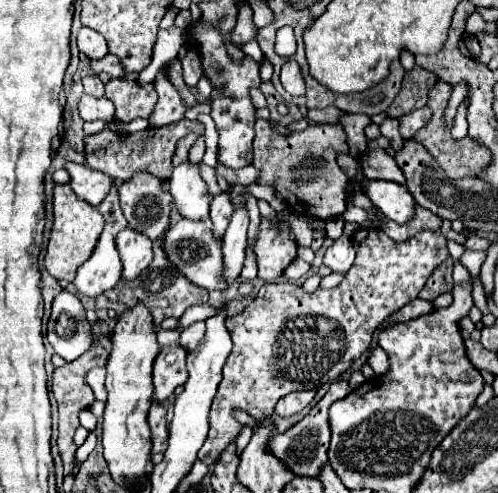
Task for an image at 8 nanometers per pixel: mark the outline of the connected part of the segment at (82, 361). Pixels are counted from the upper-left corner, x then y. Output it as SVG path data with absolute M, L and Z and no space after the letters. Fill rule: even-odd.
M96 323L92 325L94 327L94 349L90 349L88 353L84 353L80 359L76 359L74 363L66 363L64 367L56 369L54 371L54 377L52 377L52 391L54 391L54 399L58 401L58 413L60 413L60 423L58 423L58 429L60 429L60 437L58 437L58 447L60 447L60 455L62 455L62 463L64 463L64 471L70 473L74 469L74 453L76 453L76 445L72 441L74 437L74 431L78 429L78 413L82 409L86 409L92 401L94 401L94 393L92 389L86 385L84 377L86 373L92 369L92 367L98 367L98 365L106 365L106 359L108 359L108 353L102 349L100 345L100 331L106 333L106 325L104 323Z

